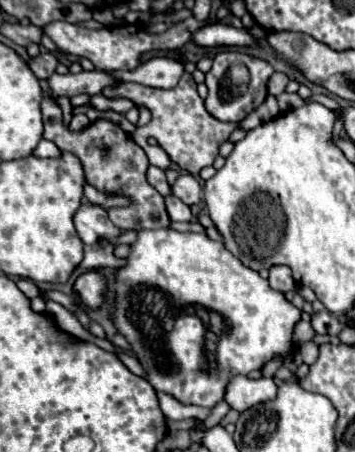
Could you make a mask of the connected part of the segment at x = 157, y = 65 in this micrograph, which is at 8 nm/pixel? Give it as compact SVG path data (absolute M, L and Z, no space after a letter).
M154 57L147 63L139 65L135 71L113 71L115 77L121 81L135 81L147 87L161 87L171 89L179 83L185 72L184 64L170 57Z

